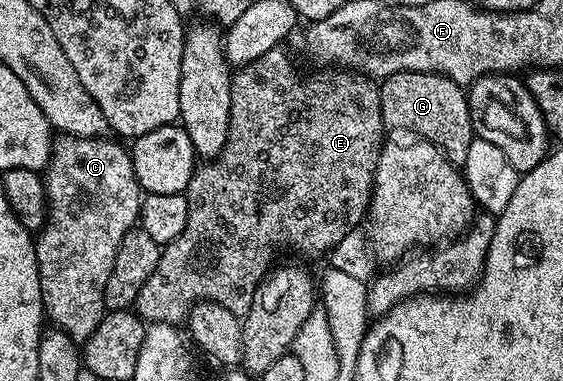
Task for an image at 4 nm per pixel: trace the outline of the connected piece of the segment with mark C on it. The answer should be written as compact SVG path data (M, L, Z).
M57 135L52 142L52 156L48 159L48 167L43 169L44 189L48 195L48 219L44 221L44 227L40 229L35 237L36 261L38 262L38 278L42 286L42 302L44 303L45 317L52 320L51 327L53 329L65 332L71 340L83 342L87 340L90 334L94 334L94 330L98 326L98 322L102 322L102 318L106 314L104 306L104 295L106 294L106 282L110 278L110 270L114 270L114 254L118 254L118 246L122 246L122 238L126 238L126 234L132 228L137 227L140 218L140 202L142 199L142 189L140 183L136 180L134 174L134 166L132 165L132 157L129 149L124 148L115 139L97 138L78 138L77 136Z

